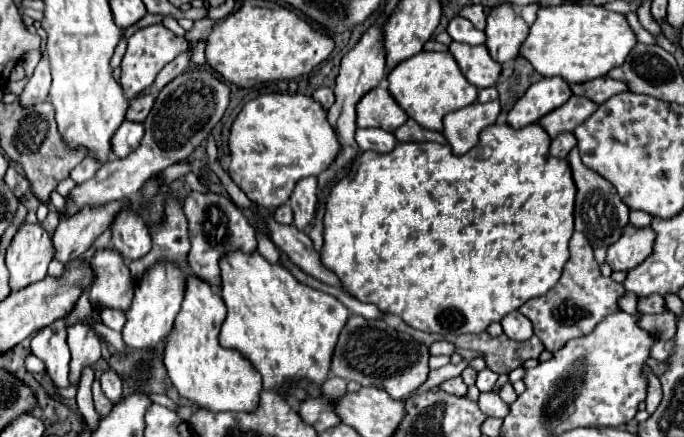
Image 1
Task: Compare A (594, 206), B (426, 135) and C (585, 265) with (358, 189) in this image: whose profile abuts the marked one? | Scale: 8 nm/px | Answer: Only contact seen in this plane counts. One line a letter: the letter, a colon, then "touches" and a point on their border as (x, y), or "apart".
A: touches (575, 194)
B: touches (422, 141)
C: touches (559, 278)

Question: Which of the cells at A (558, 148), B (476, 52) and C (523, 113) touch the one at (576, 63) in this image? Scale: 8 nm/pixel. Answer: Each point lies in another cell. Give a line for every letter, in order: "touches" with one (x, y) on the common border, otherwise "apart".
A: apart
B: apart
C: touches (559, 76)

